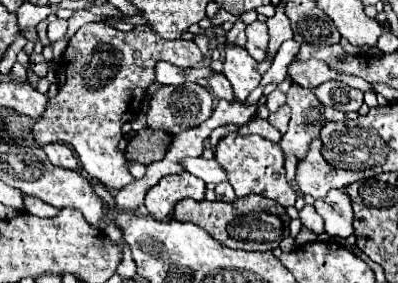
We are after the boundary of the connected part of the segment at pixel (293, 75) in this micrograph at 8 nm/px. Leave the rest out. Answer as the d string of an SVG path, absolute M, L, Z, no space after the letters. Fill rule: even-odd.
M292 60L288 64L288 76L292 82L296 82L298 86L302 88L316 88L320 86L322 82L328 82L328 80L340 80L340 82L346 82L348 86L352 88L358 88L362 92L370 90L370 84L362 78L356 78L356 76L348 76L348 74L338 74L334 72L334 68L330 68L326 62L322 60Z

